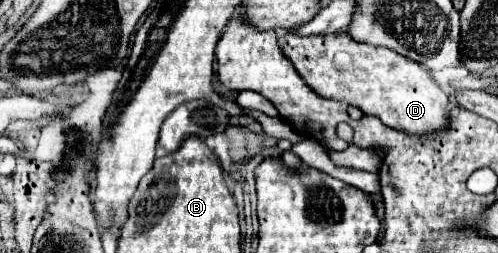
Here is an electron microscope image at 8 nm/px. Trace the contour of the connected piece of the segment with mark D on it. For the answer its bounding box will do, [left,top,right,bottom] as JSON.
[278,31,448,135]

